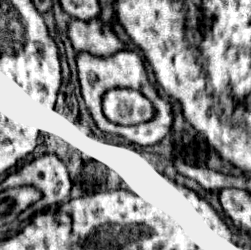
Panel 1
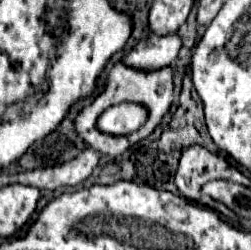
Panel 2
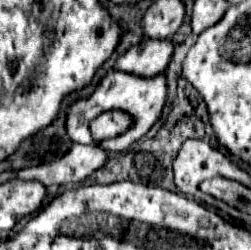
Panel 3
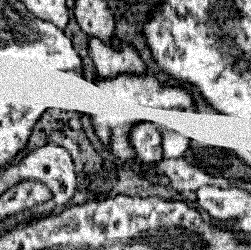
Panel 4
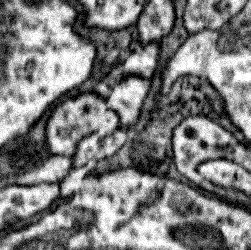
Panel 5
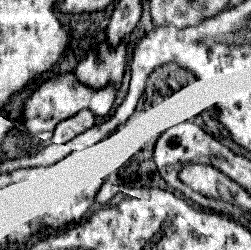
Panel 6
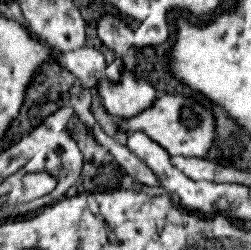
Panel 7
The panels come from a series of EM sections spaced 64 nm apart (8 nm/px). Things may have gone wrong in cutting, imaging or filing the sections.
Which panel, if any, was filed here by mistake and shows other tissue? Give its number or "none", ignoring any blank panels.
none

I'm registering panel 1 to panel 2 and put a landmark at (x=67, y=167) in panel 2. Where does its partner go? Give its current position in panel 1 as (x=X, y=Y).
(x=189, y=160)

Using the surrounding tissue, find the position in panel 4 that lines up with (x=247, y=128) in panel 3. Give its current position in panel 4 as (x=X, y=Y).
(x=0, y=139)

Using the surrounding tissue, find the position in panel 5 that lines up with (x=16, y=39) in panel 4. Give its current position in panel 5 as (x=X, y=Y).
(x=242, y=45)

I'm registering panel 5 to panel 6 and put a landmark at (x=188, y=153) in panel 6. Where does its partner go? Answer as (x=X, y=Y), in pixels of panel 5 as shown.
(x=204, y=144)

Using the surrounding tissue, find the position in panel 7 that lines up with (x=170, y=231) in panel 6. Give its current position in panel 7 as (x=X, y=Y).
(x=92, y=224)

